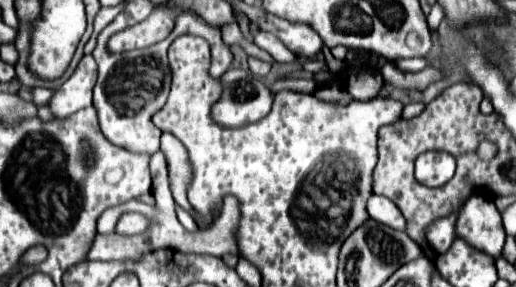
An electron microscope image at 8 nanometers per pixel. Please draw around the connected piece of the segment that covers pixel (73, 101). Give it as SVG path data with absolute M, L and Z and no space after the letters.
M86 54L80 60L74 74L50 98L48 108L54 114L54 118L68 118L80 108L88 108L92 104L92 88L96 84L96 76L96 60L90 54Z

